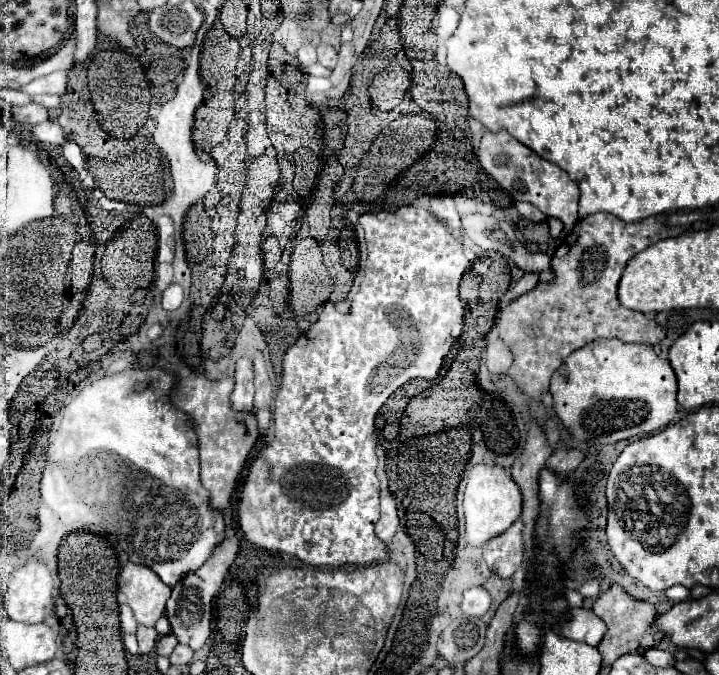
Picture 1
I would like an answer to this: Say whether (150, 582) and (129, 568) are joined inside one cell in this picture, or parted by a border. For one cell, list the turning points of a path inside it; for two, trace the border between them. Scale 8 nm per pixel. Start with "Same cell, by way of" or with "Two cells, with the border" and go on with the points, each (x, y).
Same cell, by way of (140, 575)

